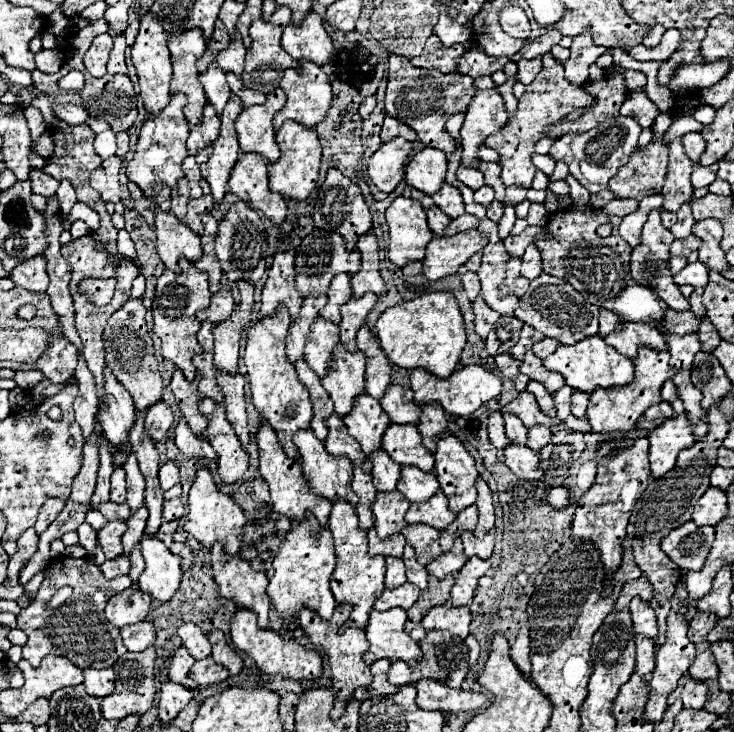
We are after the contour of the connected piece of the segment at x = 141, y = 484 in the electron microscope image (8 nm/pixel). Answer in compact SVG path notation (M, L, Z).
M134 454L128 456L128 460L124 462L124 472L126 472L126 490L128 490L128 506L132 512L136 512L136 508L144 502L144 488L146 488L146 482L144 482L144 476L138 468L138 460Z

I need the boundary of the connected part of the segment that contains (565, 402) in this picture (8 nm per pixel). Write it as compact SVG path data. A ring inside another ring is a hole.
M562 386L556 394L554 394L554 400L556 400L556 408L558 408L558 418L564 422L568 416L570 416L570 398L572 398L574 390L570 386Z

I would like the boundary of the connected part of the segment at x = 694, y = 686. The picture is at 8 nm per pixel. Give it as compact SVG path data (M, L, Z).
M684 674L678 680L678 688L670 694L668 704L672 704L678 698L684 702L684 708L694 708L694 710L704 708L704 702L708 700L708 686L706 682L692 680L688 674Z

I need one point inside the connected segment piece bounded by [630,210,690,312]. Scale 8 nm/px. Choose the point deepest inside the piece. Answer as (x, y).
(649, 265)

